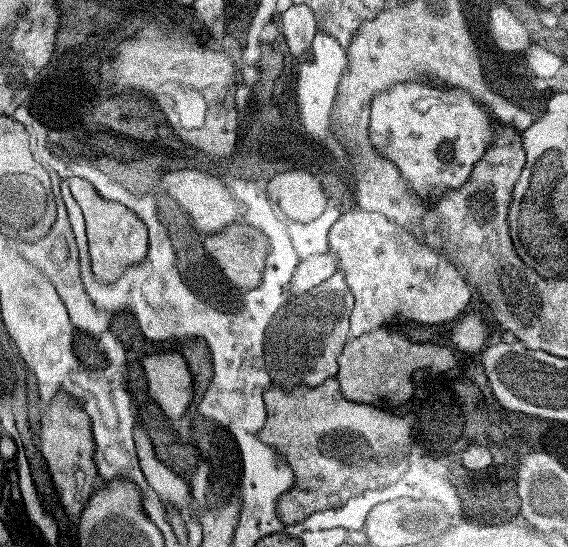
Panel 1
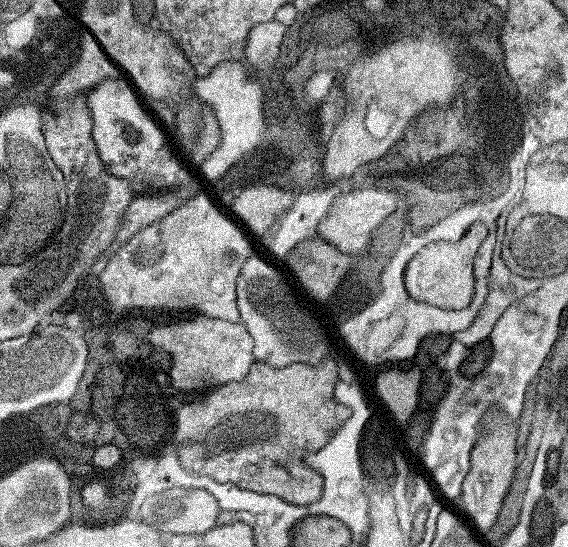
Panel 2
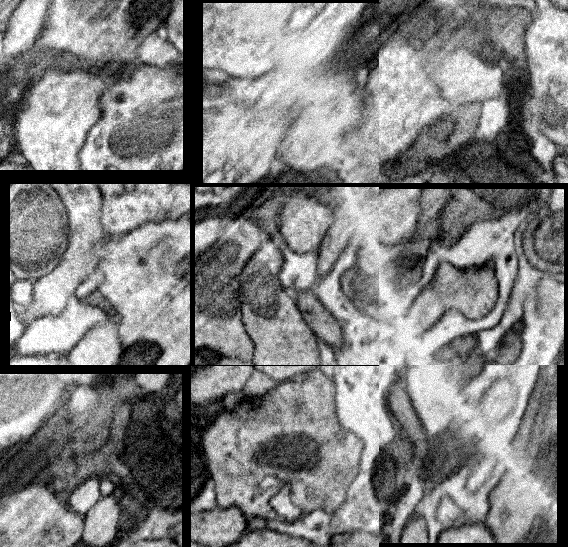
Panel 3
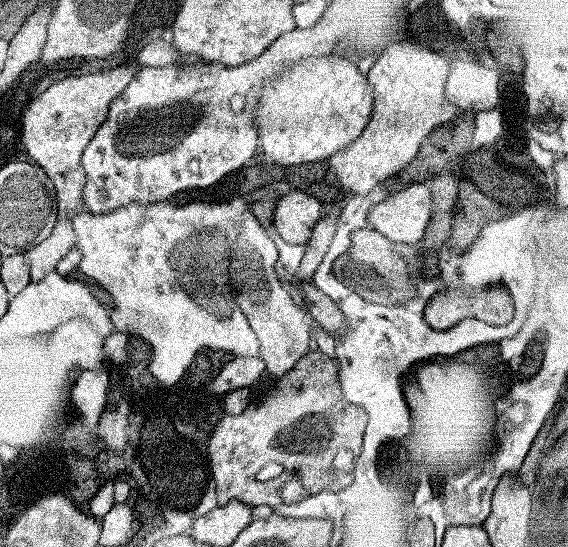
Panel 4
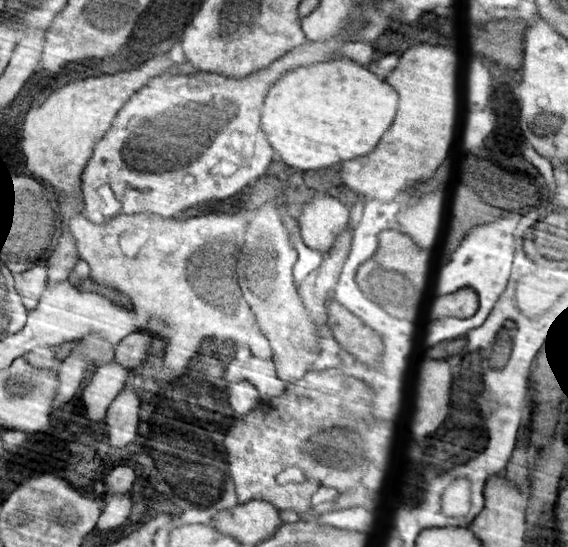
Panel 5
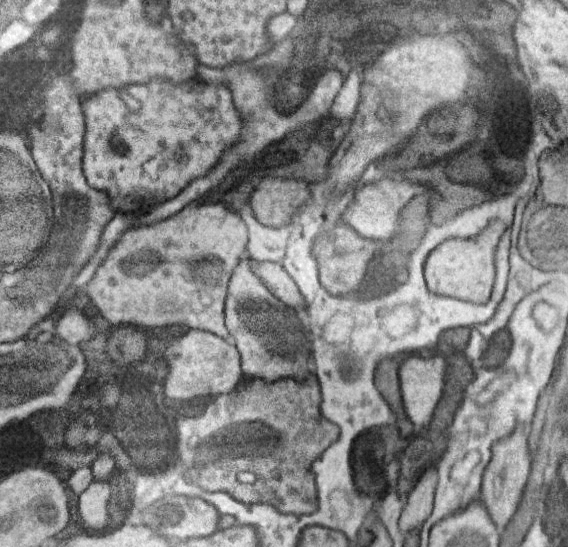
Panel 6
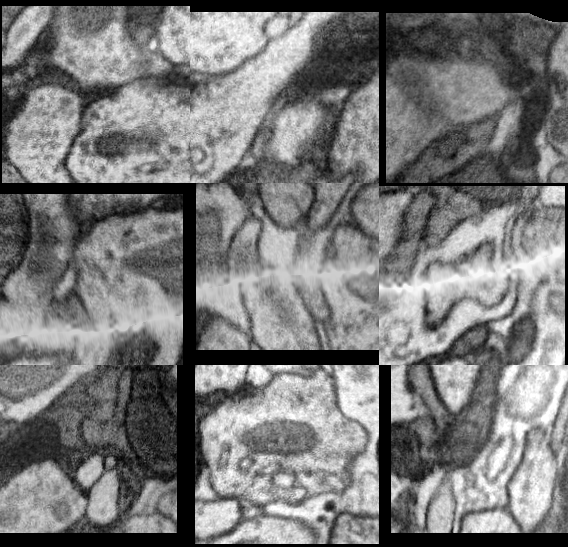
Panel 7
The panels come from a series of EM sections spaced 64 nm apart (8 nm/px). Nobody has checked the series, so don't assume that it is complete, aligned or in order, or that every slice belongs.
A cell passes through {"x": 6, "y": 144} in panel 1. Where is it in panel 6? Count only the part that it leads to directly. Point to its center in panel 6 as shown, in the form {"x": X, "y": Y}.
{"x": 566, "y": 174}

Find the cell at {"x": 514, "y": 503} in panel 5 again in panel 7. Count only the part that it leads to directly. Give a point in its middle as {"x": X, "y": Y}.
{"x": 531, "y": 492}

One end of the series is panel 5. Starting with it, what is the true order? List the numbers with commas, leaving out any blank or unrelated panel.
5, 4, 3, 7, 6, 2, 1

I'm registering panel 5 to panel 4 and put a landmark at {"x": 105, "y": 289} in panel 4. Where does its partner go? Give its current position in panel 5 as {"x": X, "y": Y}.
{"x": 118, "y": 298}

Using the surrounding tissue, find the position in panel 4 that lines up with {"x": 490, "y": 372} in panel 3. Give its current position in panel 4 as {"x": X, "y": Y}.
{"x": 510, "y": 391}

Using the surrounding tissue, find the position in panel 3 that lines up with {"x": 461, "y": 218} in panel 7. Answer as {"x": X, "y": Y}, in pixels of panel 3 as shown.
{"x": 468, "y": 215}

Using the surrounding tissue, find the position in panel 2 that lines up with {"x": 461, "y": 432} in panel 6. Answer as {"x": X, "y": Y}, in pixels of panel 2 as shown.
{"x": 447, "y": 444}

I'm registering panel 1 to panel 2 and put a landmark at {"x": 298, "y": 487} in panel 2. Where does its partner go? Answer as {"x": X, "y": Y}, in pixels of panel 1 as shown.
{"x": 287, "y": 507}

